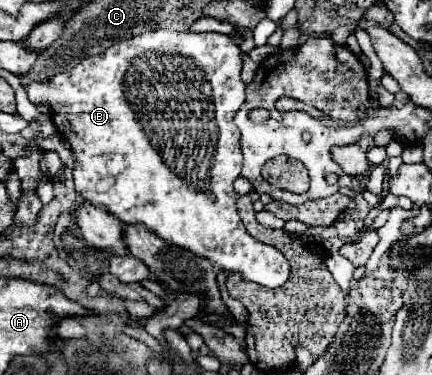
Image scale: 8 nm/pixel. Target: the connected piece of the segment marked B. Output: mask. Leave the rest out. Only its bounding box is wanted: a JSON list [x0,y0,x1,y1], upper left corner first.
[27,29,291,288]

